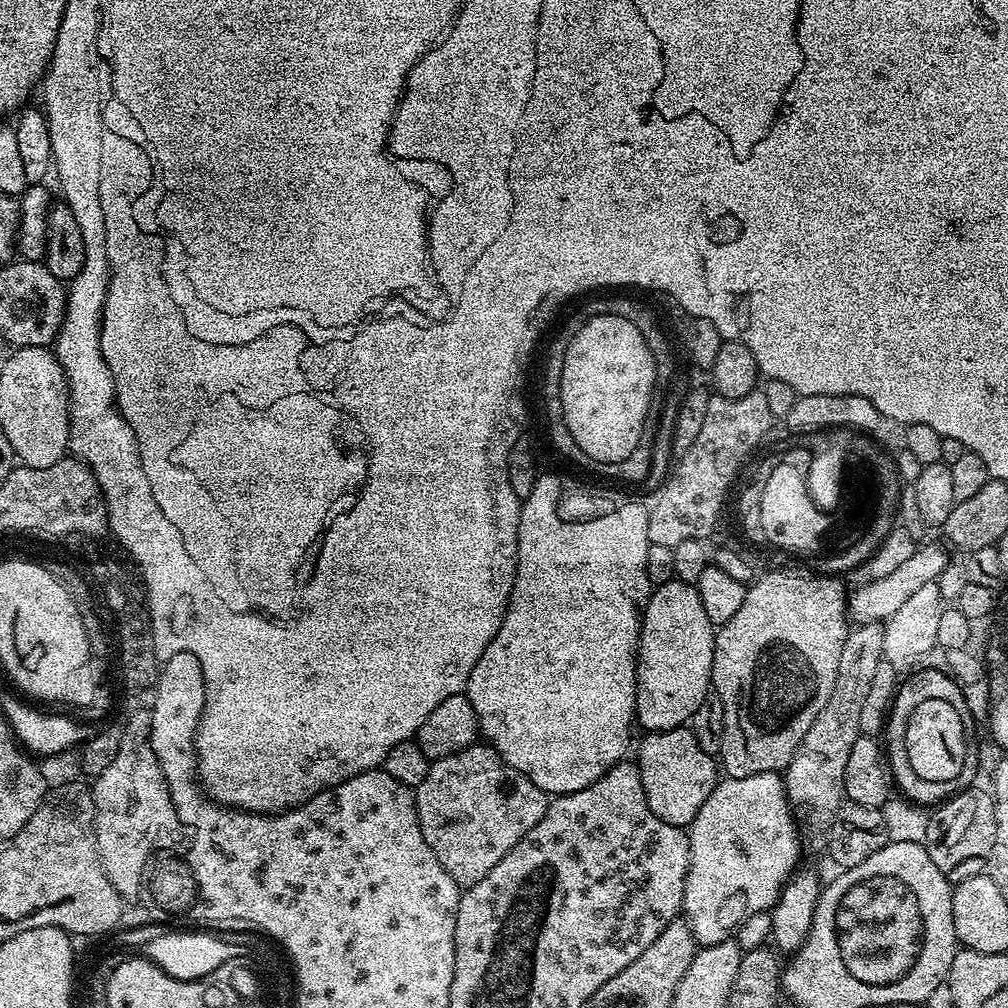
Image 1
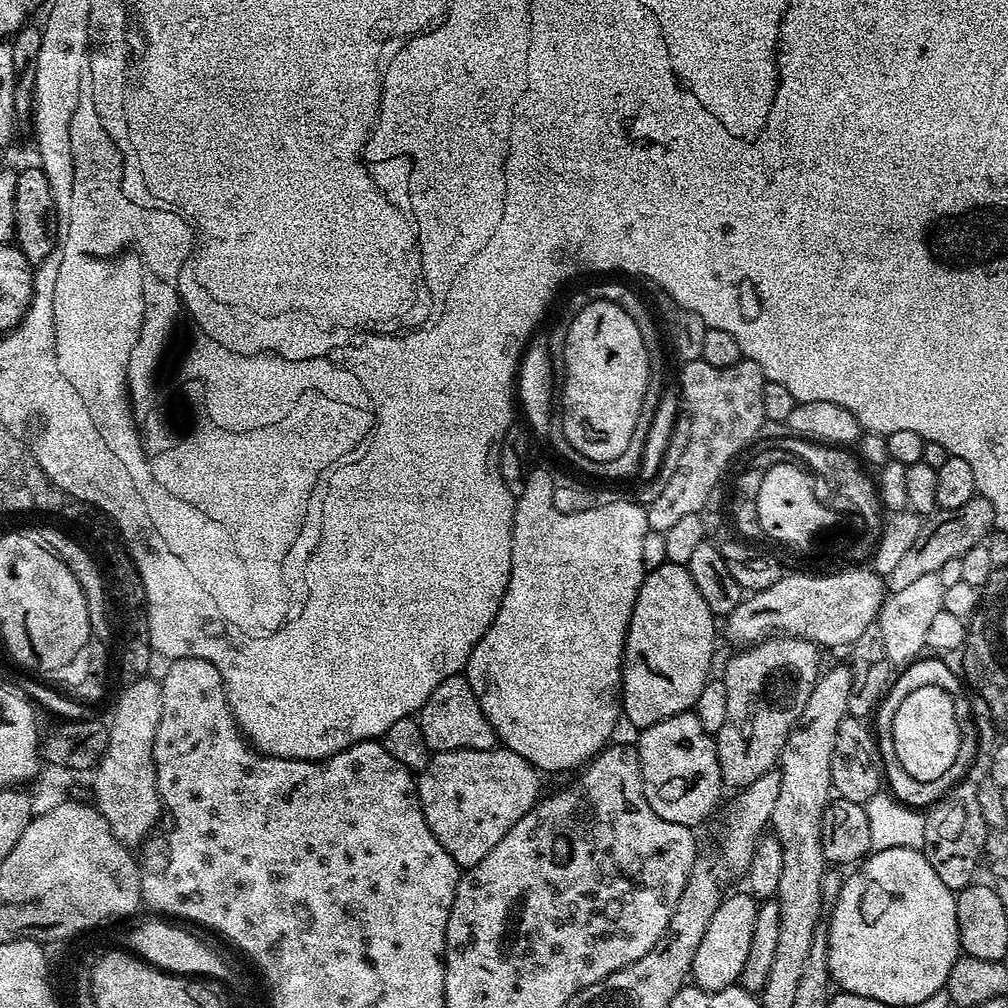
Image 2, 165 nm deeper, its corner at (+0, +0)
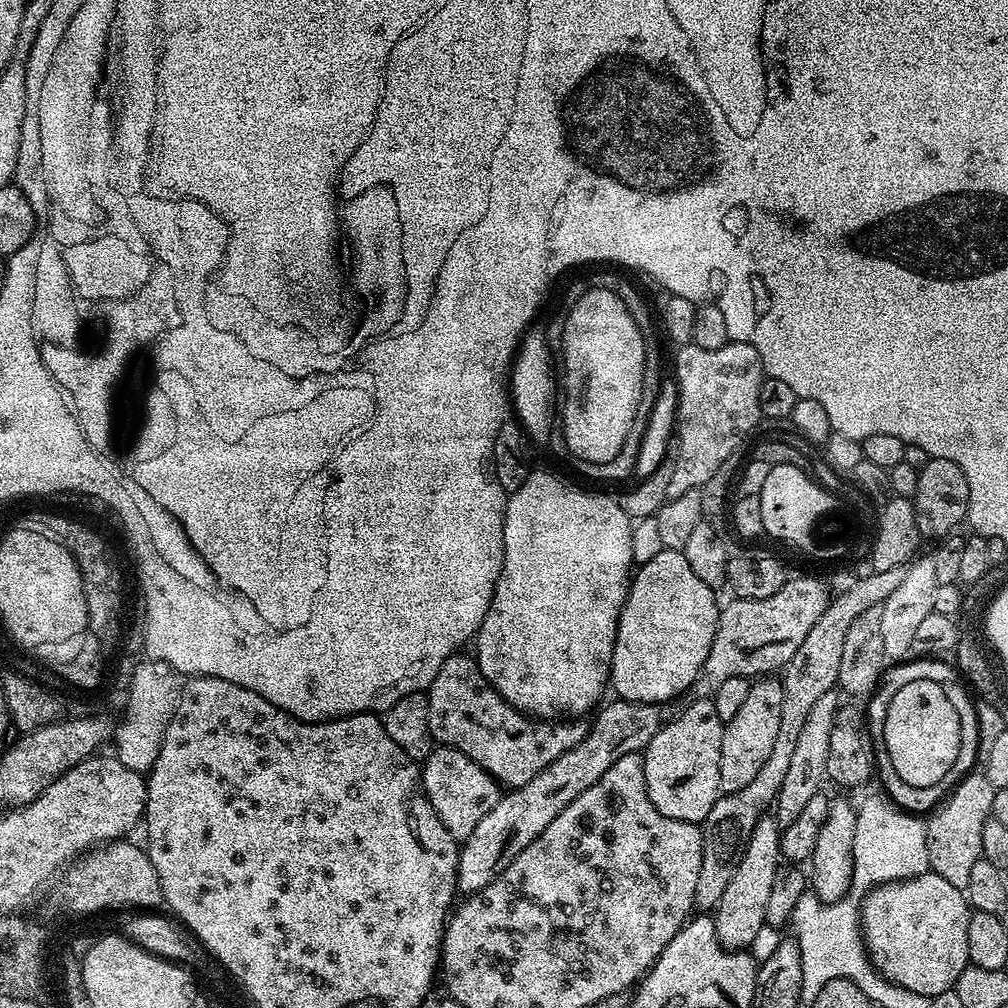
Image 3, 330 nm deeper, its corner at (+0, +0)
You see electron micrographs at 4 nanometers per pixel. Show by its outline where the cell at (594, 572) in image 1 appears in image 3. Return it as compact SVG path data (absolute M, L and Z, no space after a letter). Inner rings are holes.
M529 471L526 482L522 482L522 486L518 486L518 490L508 496L508 505L504 511L504 565L496 583L494 598L490 602L490 610L486 610L486 618L482 618L482 626L474 637L474 659L486 682L490 682L490 686L494 686L494 690L498 690L498 694L502 694L506 702L510 702L510 706L514 706L524 715L551 721L557 718L576 718L584 714L580 712L586 711L587 708L595 709L601 703L600 695L603 694L604 688L606 692L612 671L616 625L620 622L620 615L628 597L630 577L634 572L630 554L632 525L633 521L622 510L619 499L611 500L610 497L599 496L596 492L571 488L548 472Z

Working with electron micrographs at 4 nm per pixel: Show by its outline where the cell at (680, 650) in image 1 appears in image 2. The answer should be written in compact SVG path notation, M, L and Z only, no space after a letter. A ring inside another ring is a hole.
M663 564L645 575L634 602L634 610L628 627L628 640L624 644L624 667L622 669L622 716L626 721L643 730L671 716L691 712L702 694L702 686L710 679L712 655L716 652L718 620L706 606L690 570L682 564Z

